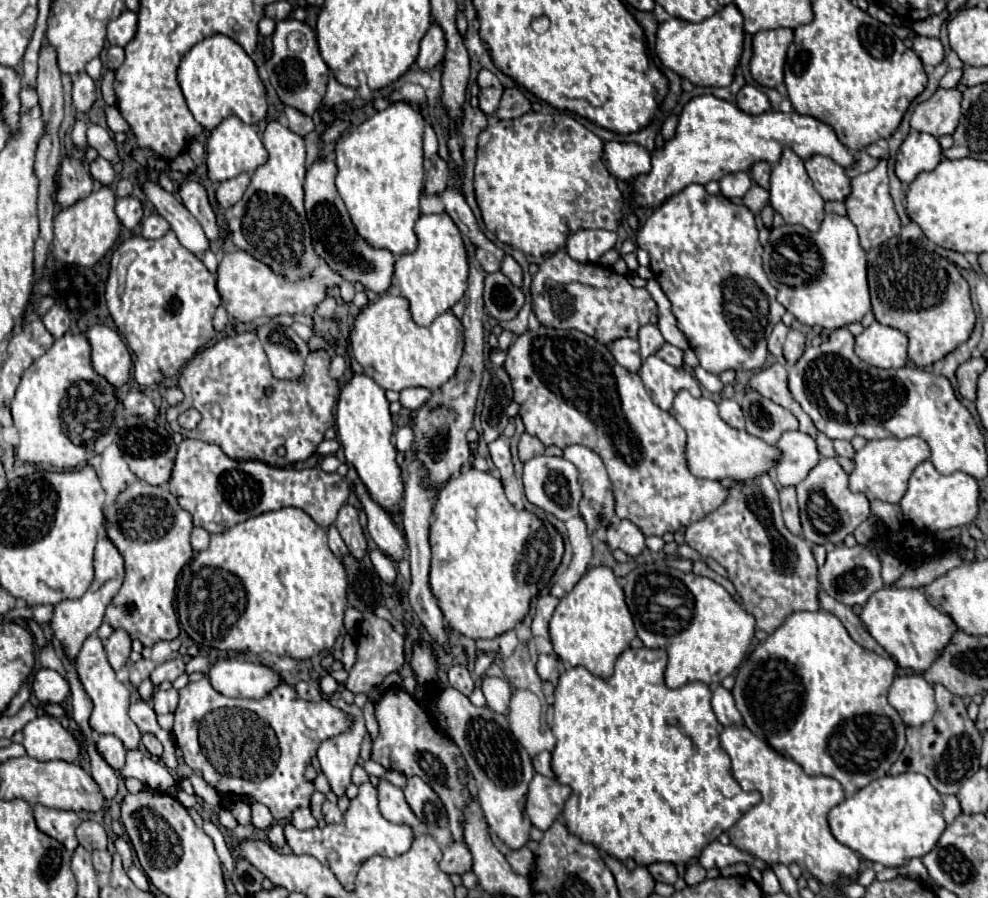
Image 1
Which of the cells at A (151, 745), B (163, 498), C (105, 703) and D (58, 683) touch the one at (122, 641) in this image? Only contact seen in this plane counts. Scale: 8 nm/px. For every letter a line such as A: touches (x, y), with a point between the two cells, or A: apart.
A: apart
B: touches (124, 632)
C: touches (107, 658)
D: apart

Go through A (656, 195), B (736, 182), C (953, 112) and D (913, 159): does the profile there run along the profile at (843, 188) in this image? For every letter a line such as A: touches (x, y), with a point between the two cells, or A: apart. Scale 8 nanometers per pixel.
A: touches (827, 157)
B: apart
C: apart
D: apart

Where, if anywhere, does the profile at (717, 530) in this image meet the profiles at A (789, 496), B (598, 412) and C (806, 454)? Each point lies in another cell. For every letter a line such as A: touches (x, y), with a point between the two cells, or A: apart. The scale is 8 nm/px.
A: touches (782, 515)
B: touches (713, 510)
C: touches (774, 480)

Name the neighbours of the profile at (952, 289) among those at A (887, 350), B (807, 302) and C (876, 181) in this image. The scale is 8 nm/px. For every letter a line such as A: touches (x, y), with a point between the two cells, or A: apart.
A: touches (899, 331)
B: touches (867, 282)
C: touches (883, 242)

